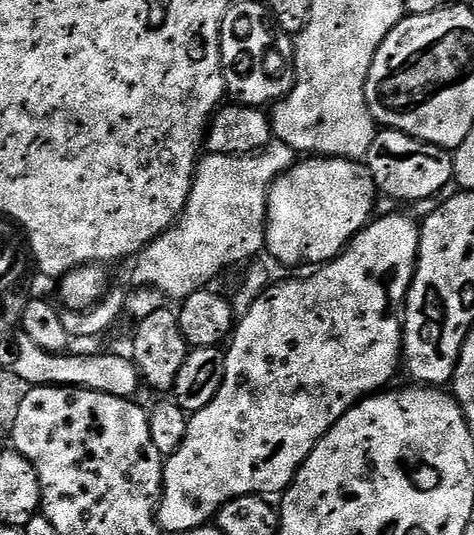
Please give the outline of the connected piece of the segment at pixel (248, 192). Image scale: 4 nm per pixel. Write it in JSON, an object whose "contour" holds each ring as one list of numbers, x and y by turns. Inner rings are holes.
{"contour":[[274,140,270,145,265,146,263,150,258,151,256,154,241,154,240,156,220,156,219,154,206,154,198,163,197,170,194,171,194,183,190,189,190,195,186,201,186,206,182,209,182,214,178,218,174,225,169,226,165,232,156,239,155,242,149,242,147,246,142,249,142,253,137,255,133,259,132,265,134,265,134,281,135,287,150,287,160,291,160,293,166,295,170,300,181,300,192,296,192,292,197,290,207,289,211,285,210,282,217,274,225,272,229,266,234,266,237,262,249,263,251,260,257,259,266,249,266,201,270,195,270,185,275,182,284,171,290,169,296,161,296,151,292,149,288,144]]}

